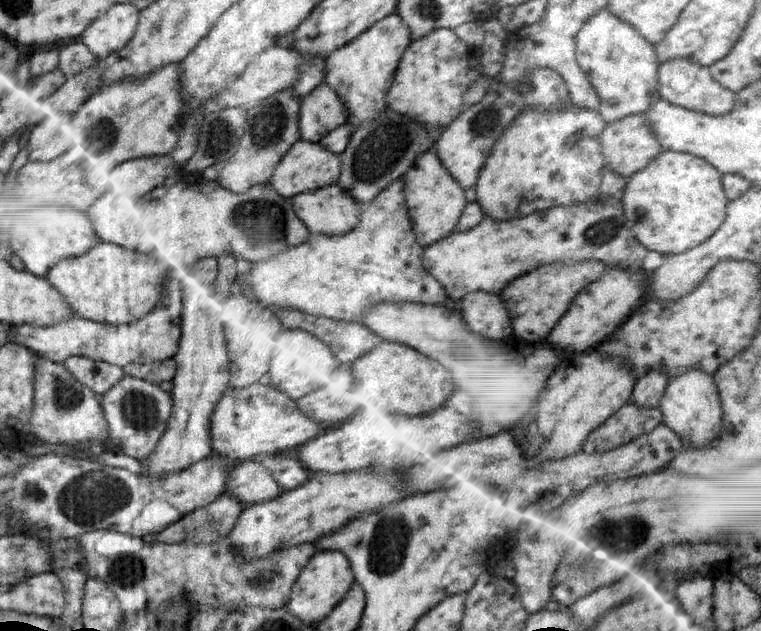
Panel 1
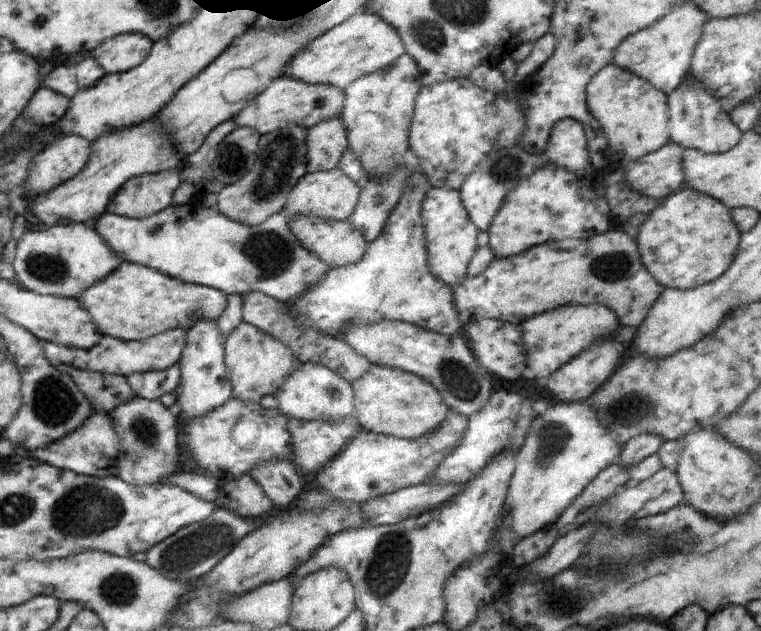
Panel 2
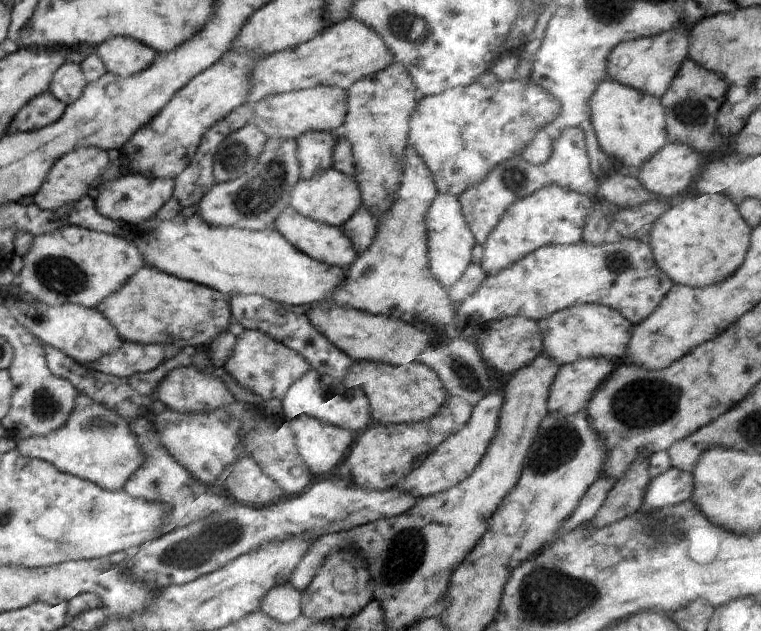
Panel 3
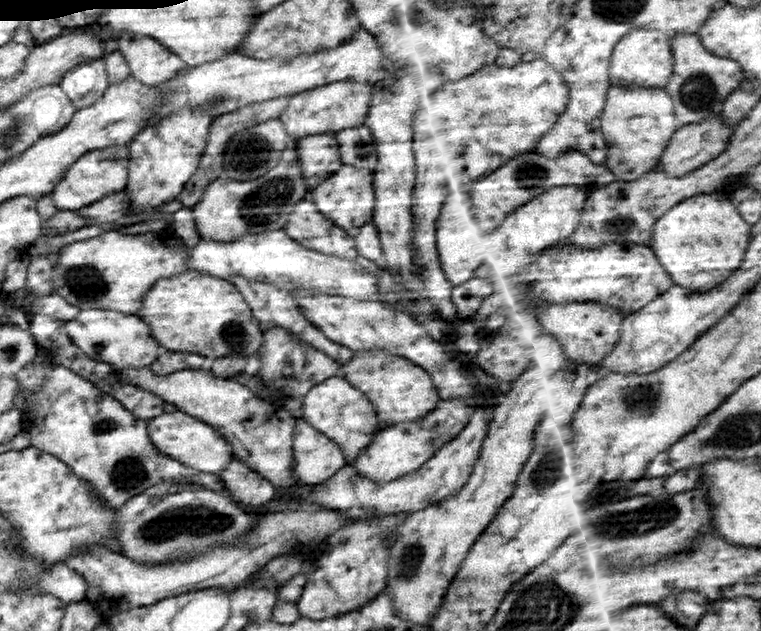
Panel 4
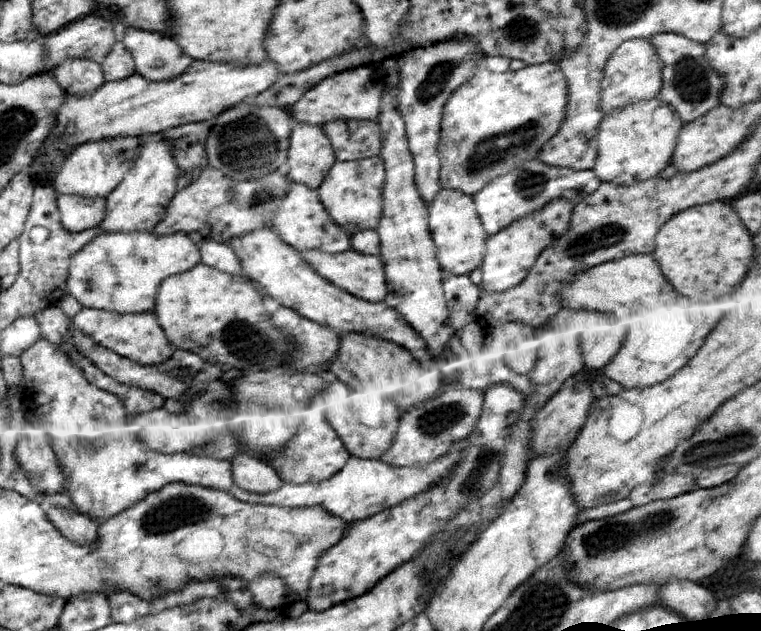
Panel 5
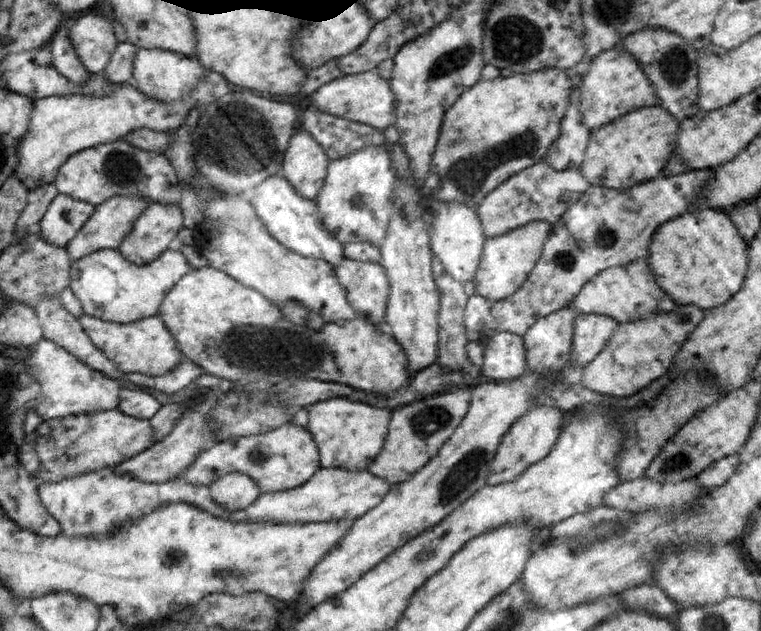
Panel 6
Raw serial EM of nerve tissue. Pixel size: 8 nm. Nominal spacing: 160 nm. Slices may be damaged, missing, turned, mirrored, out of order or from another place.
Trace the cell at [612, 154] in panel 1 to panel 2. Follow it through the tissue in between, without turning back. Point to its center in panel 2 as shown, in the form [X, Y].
[661, 174]

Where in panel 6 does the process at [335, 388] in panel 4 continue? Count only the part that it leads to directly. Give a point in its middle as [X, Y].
[349, 435]

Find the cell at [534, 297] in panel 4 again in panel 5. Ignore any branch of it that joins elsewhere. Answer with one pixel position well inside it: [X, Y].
[630, 287]

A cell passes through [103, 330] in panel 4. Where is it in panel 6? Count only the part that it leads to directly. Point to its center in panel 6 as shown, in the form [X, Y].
[146, 347]

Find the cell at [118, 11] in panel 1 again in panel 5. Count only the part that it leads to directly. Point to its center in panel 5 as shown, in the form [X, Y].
[156, 58]

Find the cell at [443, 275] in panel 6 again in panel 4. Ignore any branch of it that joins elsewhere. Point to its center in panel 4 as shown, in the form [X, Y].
[469, 297]

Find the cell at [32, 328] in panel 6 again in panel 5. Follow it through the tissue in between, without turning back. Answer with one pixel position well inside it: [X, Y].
[16, 340]

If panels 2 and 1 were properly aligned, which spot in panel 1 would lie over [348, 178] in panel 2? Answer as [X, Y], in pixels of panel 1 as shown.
[337, 147]

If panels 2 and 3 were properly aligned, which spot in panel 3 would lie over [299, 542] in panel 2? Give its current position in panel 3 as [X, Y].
[305, 538]

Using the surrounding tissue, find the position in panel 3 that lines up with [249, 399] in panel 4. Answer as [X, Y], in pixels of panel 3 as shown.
[241, 398]

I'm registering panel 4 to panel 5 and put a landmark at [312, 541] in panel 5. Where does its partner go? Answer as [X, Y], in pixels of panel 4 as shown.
[307, 547]

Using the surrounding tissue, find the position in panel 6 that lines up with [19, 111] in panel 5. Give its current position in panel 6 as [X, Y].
[7, 116]

